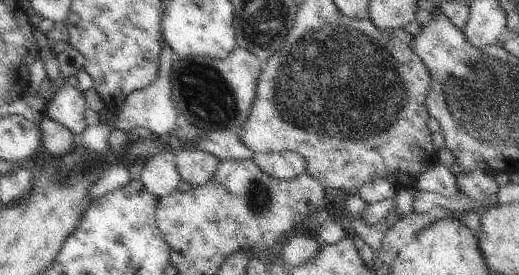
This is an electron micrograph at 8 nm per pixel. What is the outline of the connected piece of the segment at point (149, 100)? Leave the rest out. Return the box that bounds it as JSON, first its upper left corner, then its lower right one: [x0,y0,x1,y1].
[109,39,181,139]

